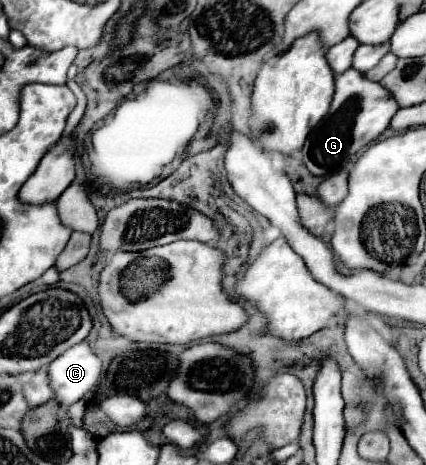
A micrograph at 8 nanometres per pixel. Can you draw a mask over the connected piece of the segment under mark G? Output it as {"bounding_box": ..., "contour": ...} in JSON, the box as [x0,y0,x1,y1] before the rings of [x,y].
{"bounding_box":[304,68,398,176],"contour":[[[350,68],[336,76],[336,94],[330,104],[324,120],[312,130],[306,150],[304,162],[308,170],[316,176],[330,176],[340,172],[354,156],[358,156],[370,142],[374,142],[388,126],[394,114],[398,112],[398,104],[388,88],[380,82],[368,80],[362,72]]]}

